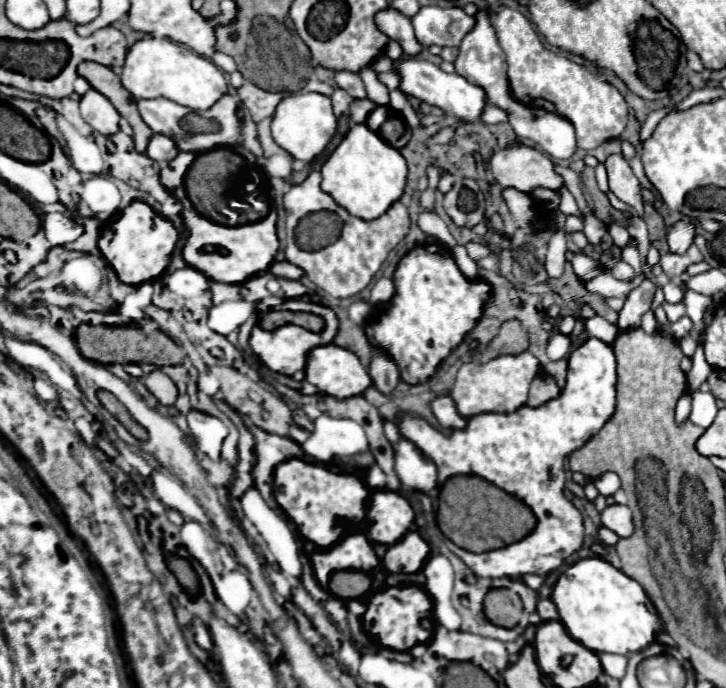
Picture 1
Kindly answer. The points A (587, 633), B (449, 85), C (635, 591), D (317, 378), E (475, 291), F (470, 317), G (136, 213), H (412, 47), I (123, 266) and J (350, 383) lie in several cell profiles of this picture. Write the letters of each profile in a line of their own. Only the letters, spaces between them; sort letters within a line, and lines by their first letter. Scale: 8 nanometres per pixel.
A C
B
D J
E F
G I
H

